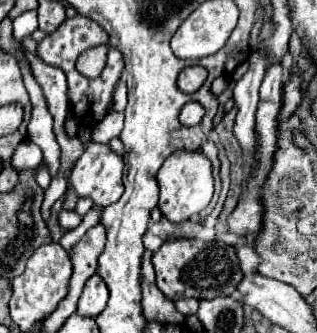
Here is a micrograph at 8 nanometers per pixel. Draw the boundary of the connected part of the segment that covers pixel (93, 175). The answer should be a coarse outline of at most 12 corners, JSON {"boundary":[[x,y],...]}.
{"boundary":[[91,140],[71,172],[79,198],[105,208],[123,192],[123,158]]}

